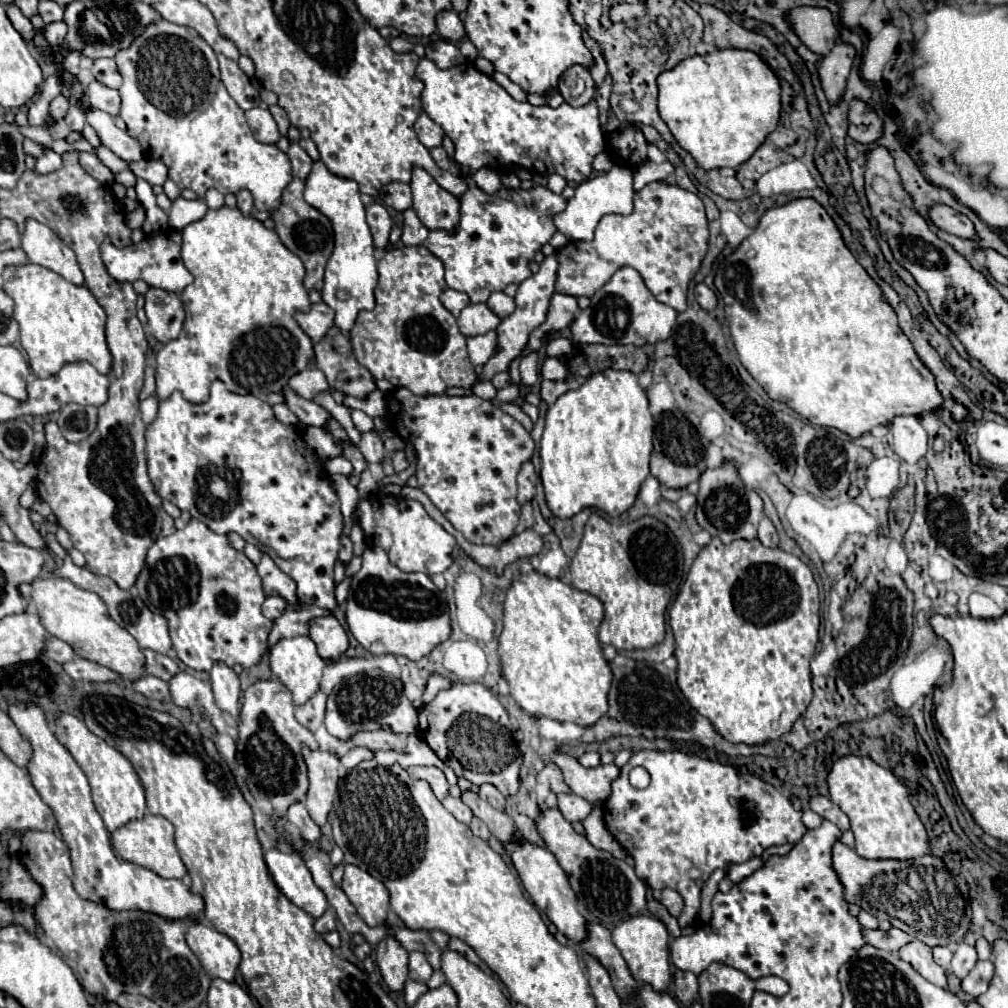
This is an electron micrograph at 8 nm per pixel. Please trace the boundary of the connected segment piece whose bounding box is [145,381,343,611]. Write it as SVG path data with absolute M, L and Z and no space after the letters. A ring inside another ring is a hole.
M213 381L211 397L203 405L191 405L179 391L169 399L163 399L157 419L147 427L145 437L149 477L161 499L171 501L181 511L189 511L191 517L203 521L215 533L235 531L253 545L275 549L275 563L283 573L295 579L301 603L317 605L328 611L337 607L333 565L339 551L339 535L343 533L339 497L313 451L307 447L307 459L299 455L295 441L301 441L301 437L295 427L275 419L271 405L253 395L235 395L227 391L221 381ZM217 479L225 481L225 497L217 497L209 491L211 483Z

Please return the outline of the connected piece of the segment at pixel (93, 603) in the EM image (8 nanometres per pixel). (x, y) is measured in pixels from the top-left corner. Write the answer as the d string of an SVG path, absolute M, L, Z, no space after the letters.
M61 577L37 579L31 585L21 585L21 591L37 605L37 613L49 635L69 643L79 657L109 667L111 671L117 671L125 681L131 683L141 677L145 667L143 651L139 649L133 635L129 635L129 631L125 631L109 617L109 611L105 603L99 599L99 595L79 589L69 579Z

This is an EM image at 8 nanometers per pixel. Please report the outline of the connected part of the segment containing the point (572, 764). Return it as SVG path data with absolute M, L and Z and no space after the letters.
M555 753L553 763L563 771L565 783L569 785L569 789L575 795L587 799L589 803L605 801L611 795L613 779L617 779L619 775L619 767L613 763L599 765L595 769L585 769L575 757L567 753Z

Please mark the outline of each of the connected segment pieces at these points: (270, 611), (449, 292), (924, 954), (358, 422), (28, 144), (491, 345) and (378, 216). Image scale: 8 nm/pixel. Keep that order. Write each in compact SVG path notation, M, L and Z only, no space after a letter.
M279 595L267 597L265 603L263 603L263 615L273 621L273 619L281 617L281 613L285 611L285 607L287 607L287 603L285 603L285 599L281 599Z
M445 289L443 293L441 293L441 303L455 315L455 317L459 317L459 313L469 305L469 297L465 295L465 293L461 293L461 291L455 291L455 289Z
M911 941L907 945L903 945L899 949L899 957L907 963L913 965L913 969L925 977L929 983L937 985L937 987L947 987L947 977L945 977L945 971L943 967L939 967L935 961L933 961L933 955L931 955L931 947L927 947L925 943L921 941Z
M351 411L351 419L353 419L355 429L359 429L361 433L373 429L373 419L369 415L365 415L363 411Z
M25 139L23 141L23 151L25 151L25 155L31 155L31 157L39 159L47 151L47 147L45 145L39 145L39 143L31 141L31 139Z
M489 331L485 335L469 337L467 339L467 351L469 351L469 361L475 367L487 363L493 357L493 351L497 351L497 333Z
M371 203L367 207L367 223L373 235L373 243L377 249L387 249L389 245L389 231L391 231L391 217L387 213L387 209L381 203Z

